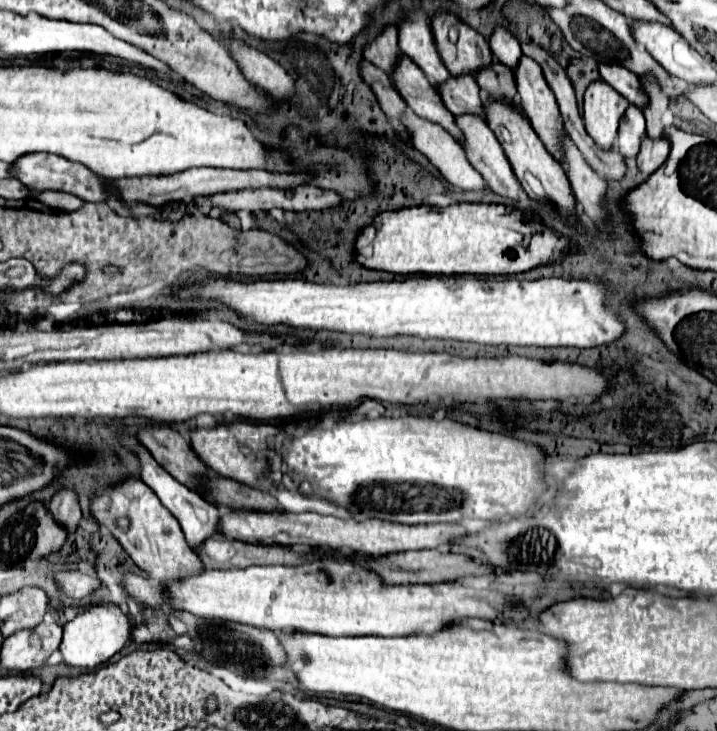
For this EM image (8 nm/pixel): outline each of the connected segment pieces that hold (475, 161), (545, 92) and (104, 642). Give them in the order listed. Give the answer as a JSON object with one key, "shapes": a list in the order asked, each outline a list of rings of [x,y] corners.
{"shapes":[[[[459,116],[455,122],[461,128],[461,132],[465,134],[465,142],[463,142],[465,146],[463,146],[463,150],[465,150],[467,158],[469,158],[469,162],[473,164],[473,168],[481,172],[481,176],[485,178],[485,182],[489,184],[489,188],[493,188],[495,194],[505,196],[505,198],[517,202],[521,198],[523,188],[521,188],[519,180],[515,178],[515,172],[513,172],[513,168],[511,168],[511,164],[509,164],[509,160],[507,160],[501,144],[497,142],[493,130],[481,118],[477,118],[477,116]]],[[[523,56],[519,66],[515,68],[515,78],[517,78],[517,90],[519,90],[519,102],[523,108],[523,114],[527,116],[529,124],[533,126],[533,130],[537,132],[537,136],[541,138],[541,142],[545,144],[547,152],[553,154],[553,158],[565,166],[565,158],[563,158],[563,142],[567,138],[563,120],[561,120],[561,112],[557,108],[557,100],[549,88],[549,84],[545,84],[545,76],[541,72],[541,68],[537,66],[535,60]]],[[[113,604],[95,606],[83,614],[77,614],[71,622],[63,626],[63,642],[59,646],[63,654],[61,664],[73,668],[95,668],[107,662],[113,654],[117,654],[123,648],[123,644],[129,638],[129,632],[131,632],[129,618],[121,612],[121,608]]]]}

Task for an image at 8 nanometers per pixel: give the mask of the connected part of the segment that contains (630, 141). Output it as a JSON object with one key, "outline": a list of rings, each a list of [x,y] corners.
{"outline":[[[629,106],[621,120],[617,136],[617,152],[625,158],[637,158],[643,138],[645,138],[645,116],[637,106]]]}

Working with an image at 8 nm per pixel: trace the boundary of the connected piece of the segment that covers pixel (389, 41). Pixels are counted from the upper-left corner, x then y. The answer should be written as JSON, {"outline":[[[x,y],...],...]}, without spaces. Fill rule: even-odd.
{"outline":[[[387,28],[373,44],[365,48],[365,58],[381,68],[389,78],[395,74],[395,64],[401,62],[401,48],[399,48],[399,36],[395,28]]]}

